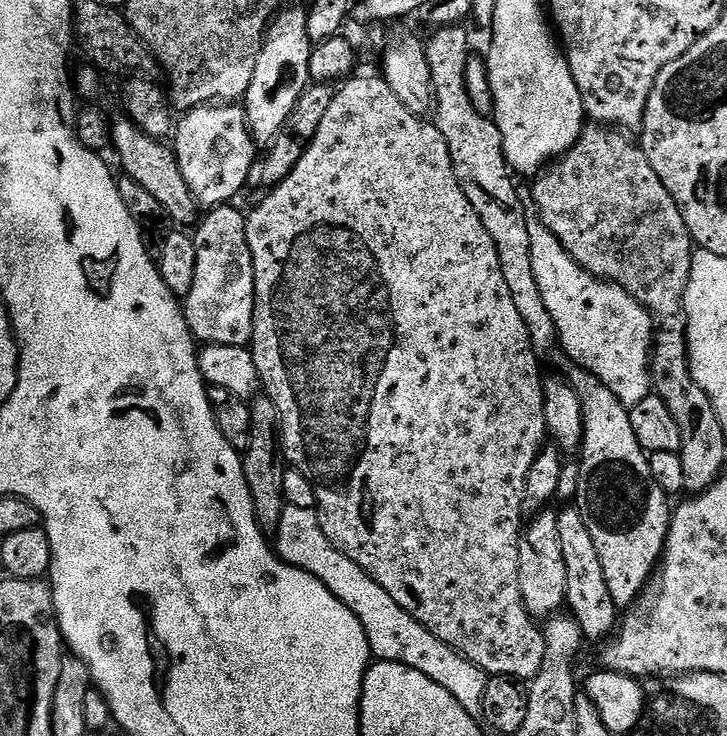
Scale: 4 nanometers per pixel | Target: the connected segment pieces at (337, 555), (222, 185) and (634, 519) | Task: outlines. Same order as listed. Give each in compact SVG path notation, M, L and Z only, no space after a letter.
M285 507L280 526L274 533L274 548L284 563L314 574L318 582L325 584L355 614L366 630L368 645L377 661L398 662L422 670L426 678L434 678L438 686L450 690L466 714L484 720L484 691L488 685L485 672L438 639L430 629L423 628L409 612L398 606L398 602L394 602L394 598L390 598L390 594L386 594L386 590L382 590L382 586L378 586L373 576L367 576L353 560L339 552L324 533L315 511Z
M217 102L203 108L189 108L179 117L175 140L178 166L201 209L231 205L235 196L249 187L248 175L258 159L258 145L252 139L248 114L243 107L232 102Z
M565 363L563 375L578 394L584 411L584 443L580 460L580 485L576 496L580 499L578 511L598 546L598 556L602 558L602 570L606 570L606 586L610 586L610 598L614 598L617 609L628 610L637 603L640 591L649 584L661 563L664 543L668 540L668 527L672 525L673 509L668 508L670 497L654 482L650 470L649 453L638 442L634 426L625 408L616 395L594 374L590 374L579 364Z

